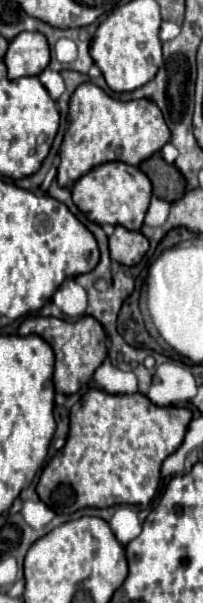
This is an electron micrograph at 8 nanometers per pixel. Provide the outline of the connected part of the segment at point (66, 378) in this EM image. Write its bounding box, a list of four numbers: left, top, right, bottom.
[18,315,108,395]

